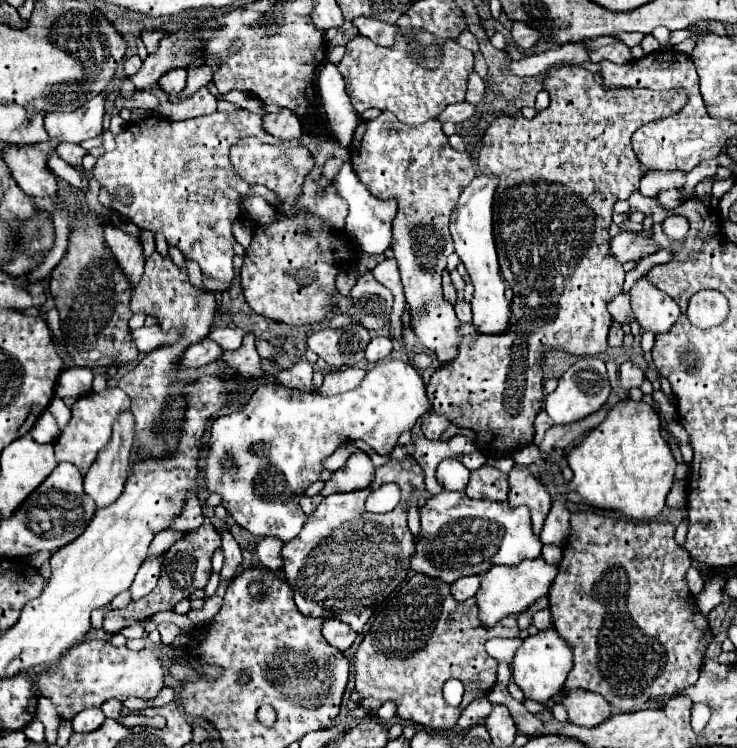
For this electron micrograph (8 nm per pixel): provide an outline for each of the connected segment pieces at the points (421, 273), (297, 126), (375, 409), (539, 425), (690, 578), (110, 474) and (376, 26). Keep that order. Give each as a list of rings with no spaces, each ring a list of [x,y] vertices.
[[[382,112],[376,120],[362,120],[354,132],[354,140],[350,144],[350,162],[358,178],[370,188],[370,192],[378,194],[380,198],[398,198],[398,216],[394,220],[394,240],[392,252],[398,260],[402,284],[406,292],[406,302],[410,308],[422,308],[426,314],[416,316],[414,320],[414,334],[420,342],[436,354],[440,366],[450,364],[458,356],[458,346],[462,344],[460,334],[460,320],[454,314],[452,304],[442,296],[442,270],[446,268],[446,258],[454,252],[454,242],[450,236],[450,214],[458,204],[462,190],[474,180],[474,168],[470,154],[456,152],[448,144],[448,136],[442,132],[440,120],[430,120],[420,126],[408,126],[400,122],[392,112]]]
[[[280,110],[276,114],[264,116],[264,130],[280,140],[296,140],[302,136],[302,124],[298,116],[290,110]]]
[[[400,360],[376,364],[376,368],[366,372],[360,386],[330,398],[324,398],[318,392],[300,392],[294,388],[286,388],[282,384],[258,386],[246,406],[242,406],[234,414],[216,418],[212,422],[204,484],[208,492],[222,494],[224,508],[230,512],[238,526],[242,526],[254,536],[274,536],[282,542],[290,542],[298,536],[308,516],[302,512],[298,498],[284,502],[276,500],[276,480],[285,480],[292,493],[300,496],[310,484],[319,480],[322,458],[330,456],[340,444],[346,444],[350,440],[364,440],[378,454],[390,454],[398,444],[398,436],[404,430],[412,430],[412,426],[428,410],[430,402],[426,396],[424,380],[412,364]]]
[[[542,408],[542,410],[540,410],[540,414],[536,416],[536,422],[534,422],[534,426],[536,426],[534,444],[536,444],[536,446],[538,446],[538,444],[544,440],[544,432],[546,432],[546,430],[548,430],[552,424],[554,424],[554,422],[552,422],[552,420],[550,420],[550,416],[546,414],[546,410]]]
[[[690,566],[690,568],[688,569],[687,582],[690,593],[695,598],[704,587],[704,581],[699,570],[696,567]]]
[[[124,410],[124,412],[120,414],[120,418],[118,418],[118,420],[114,422],[114,426],[112,426],[112,438],[110,438],[108,446],[106,446],[104,450],[100,450],[98,458],[94,460],[94,464],[90,466],[88,474],[84,476],[86,494],[94,498],[96,508],[110,506],[110,504],[116,502],[116,498],[122,494],[124,482],[126,482],[126,478],[128,478],[128,468],[130,468],[132,444],[134,444],[134,416],[130,414],[130,410]]]
[[[356,18],[354,26],[360,30],[362,36],[370,38],[372,42],[380,44],[380,46],[394,46],[396,34],[398,34],[398,26],[390,26],[386,22],[380,22],[376,18]]]

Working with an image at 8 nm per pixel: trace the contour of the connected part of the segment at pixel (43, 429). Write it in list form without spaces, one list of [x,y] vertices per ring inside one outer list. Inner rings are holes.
[[[46,410],[40,420],[34,424],[34,428],[30,430],[30,436],[34,442],[38,444],[48,444],[48,442],[54,442],[58,438],[58,426],[56,426],[56,420],[54,416]]]

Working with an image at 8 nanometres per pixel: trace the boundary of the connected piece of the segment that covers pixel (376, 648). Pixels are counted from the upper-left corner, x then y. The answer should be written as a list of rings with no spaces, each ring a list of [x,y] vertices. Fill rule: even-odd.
[[[414,574],[408,582],[404,582],[382,606],[376,614],[368,634],[360,642],[354,668],[356,668],[356,690],[362,696],[362,708],[372,714],[388,700],[398,704],[398,716],[420,724],[430,730],[452,730],[462,714],[462,710],[476,698],[486,696],[496,684],[498,662],[488,656],[484,644],[490,638],[516,638],[520,636],[516,616],[506,616],[494,628],[486,628],[478,622],[478,604],[476,598],[468,598],[464,602],[456,602],[450,594],[450,584],[430,578],[426,574]],[[456,678],[464,684],[464,698],[460,706],[448,706],[442,698],[442,686],[446,680]]]

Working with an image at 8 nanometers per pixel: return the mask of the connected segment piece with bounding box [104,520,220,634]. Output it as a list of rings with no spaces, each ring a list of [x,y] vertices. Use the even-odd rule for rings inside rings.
[[[206,520],[198,530],[188,532],[182,540],[178,540],[166,554],[164,554],[164,568],[158,580],[158,586],[144,598],[130,602],[124,610],[110,610],[104,614],[104,630],[108,634],[118,632],[120,628],[132,626],[136,622],[142,622],[162,610],[172,610],[180,600],[190,598],[198,588],[204,588],[210,572],[212,572],[212,554],[214,550],[220,546],[220,534],[216,532],[216,528],[212,526],[210,520]]]

